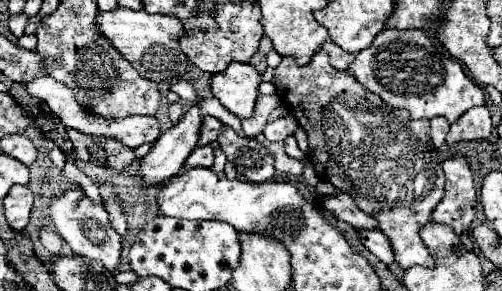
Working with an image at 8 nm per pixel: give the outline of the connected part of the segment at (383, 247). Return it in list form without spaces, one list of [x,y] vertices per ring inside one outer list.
[[[358,229],[358,237],[362,241],[362,245],[376,255],[382,263],[392,265],[394,263],[394,251],[390,245],[390,239],[386,239],[386,235],[380,229]]]

